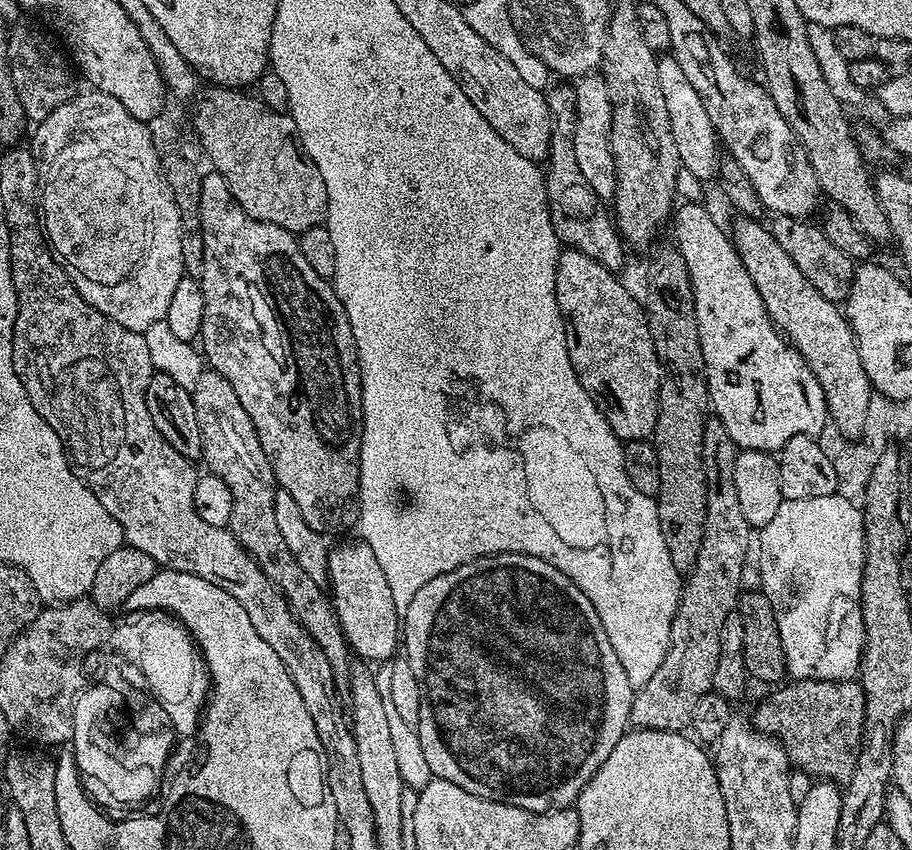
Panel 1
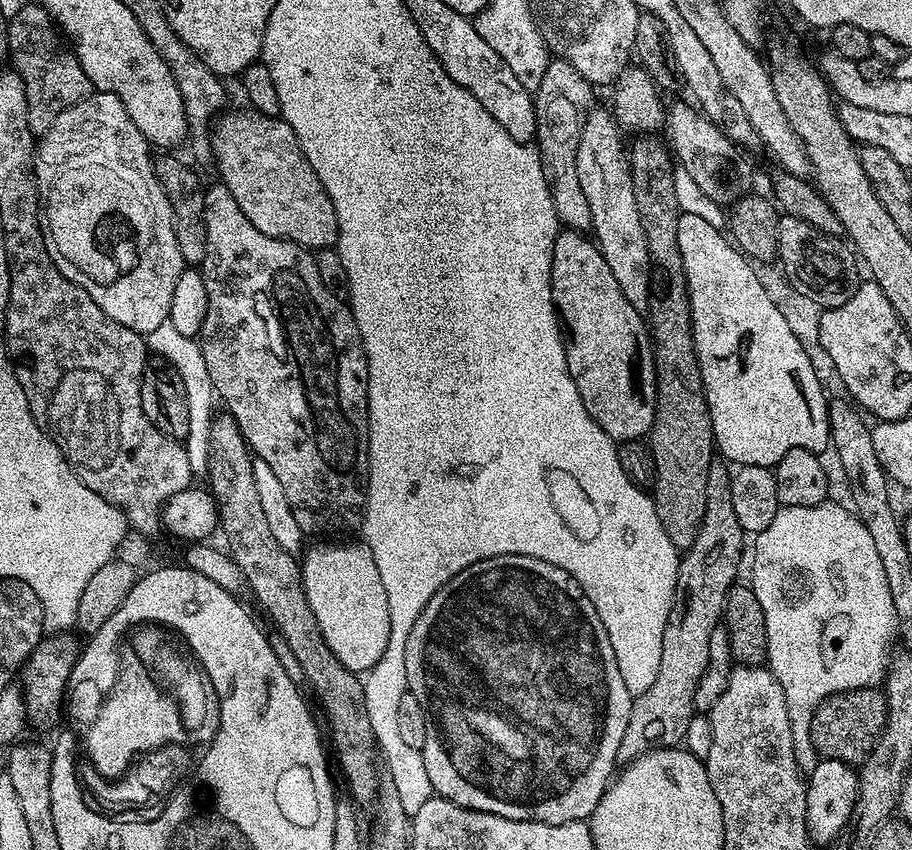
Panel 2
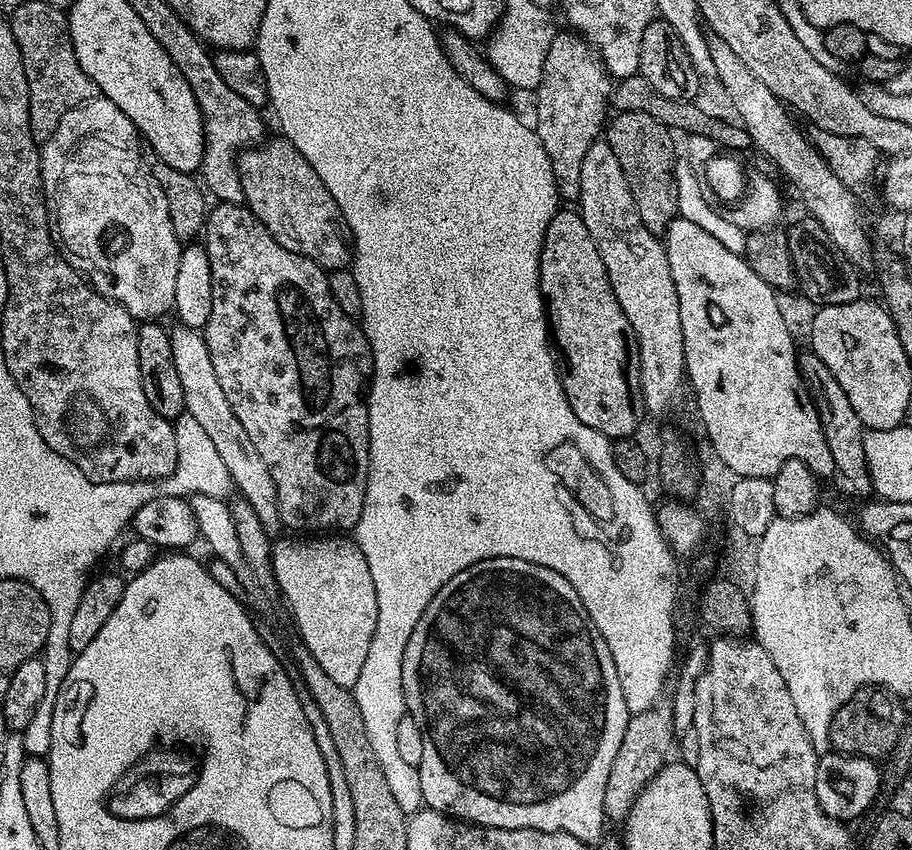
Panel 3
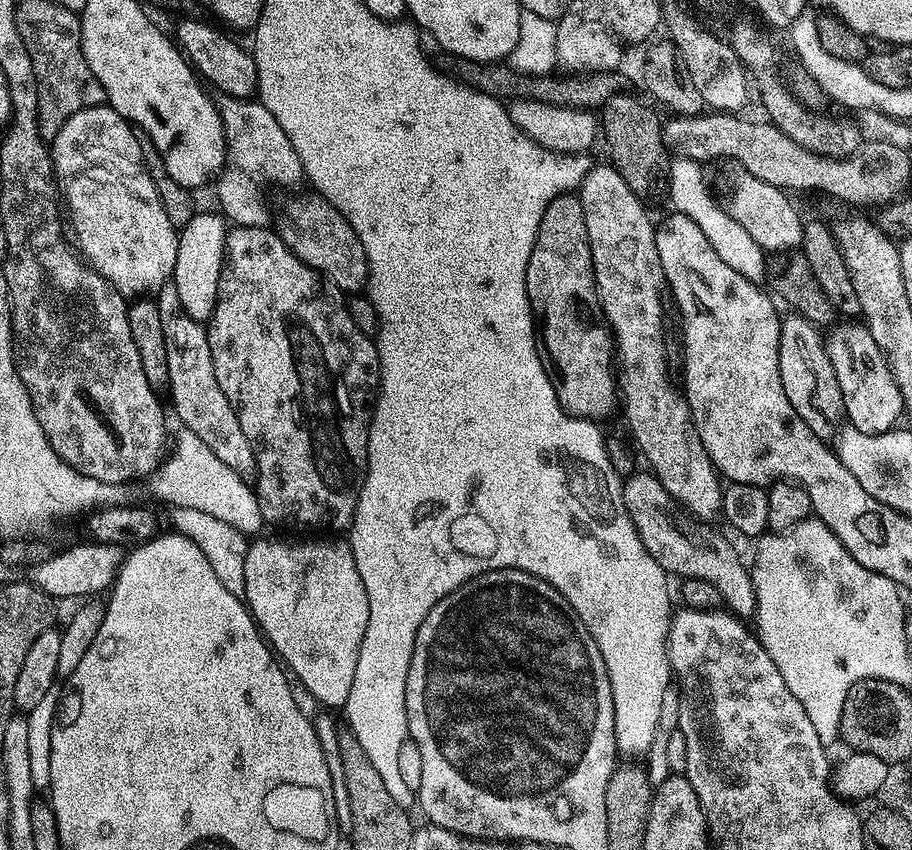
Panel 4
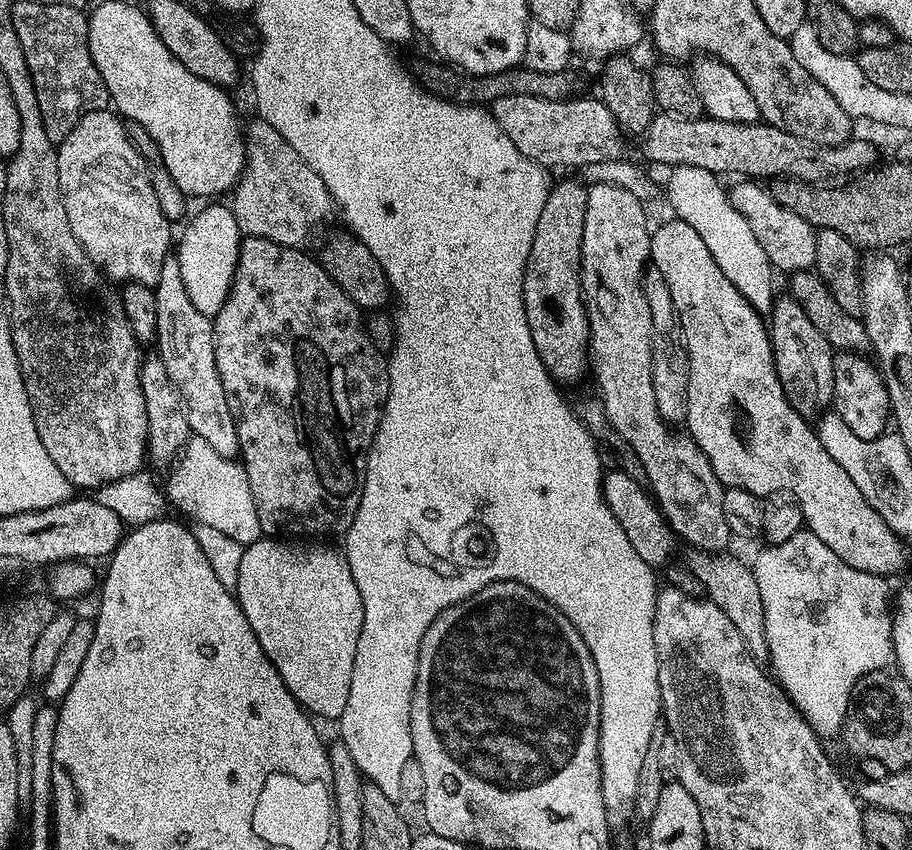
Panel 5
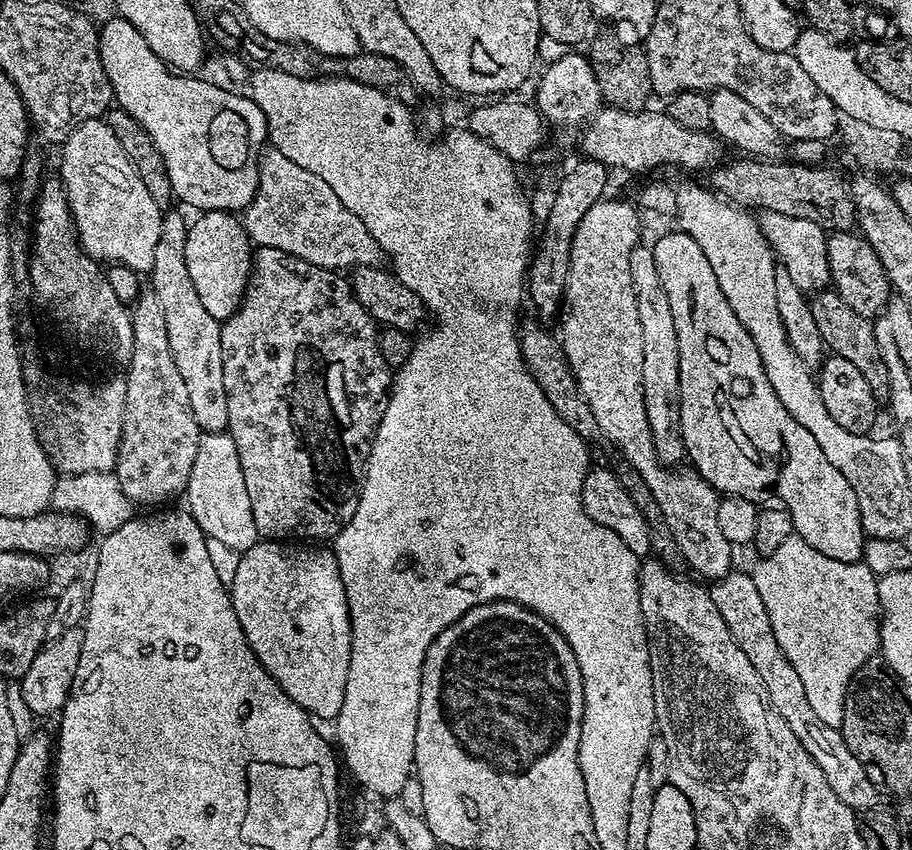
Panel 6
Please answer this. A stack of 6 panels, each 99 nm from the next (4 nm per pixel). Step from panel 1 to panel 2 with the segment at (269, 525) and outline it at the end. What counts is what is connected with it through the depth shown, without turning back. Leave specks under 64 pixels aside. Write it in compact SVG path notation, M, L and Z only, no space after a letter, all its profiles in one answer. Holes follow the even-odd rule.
M236 452L232 456L232 465L223 468L213 463L206 473L212 479L210 491L216 497L218 505L218 524L224 528L224 536L228 539L227 551L234 562L242 570L247 587L260 608L272 619L277 633L286 640L302 666L305 681L310 685L324 706L324 714L328 718L328 728L332 731L330 748L336 751L336 760L344 780L348 783L347 795L357 805L375 805L382 783L378 778L378 749L370 726L370 714L366 714L366 694L364 681L357 673L346 670L338 658L326 646L322 638L322 630L318 630L318 622L310 610L310 602L304 593L304 583L300 580L300 567L295 555L282 546L278 546L266 517L262 514L262 502L258 502L258 490L252 477L252 460Z

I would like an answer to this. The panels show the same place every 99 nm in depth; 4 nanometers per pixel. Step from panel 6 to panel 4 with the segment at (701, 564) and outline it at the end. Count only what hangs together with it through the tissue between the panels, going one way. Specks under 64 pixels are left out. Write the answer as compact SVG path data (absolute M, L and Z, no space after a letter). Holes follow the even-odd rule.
M593 163L592 168L581 182L578 195L582 202L582 214L586 214L586 234L594 266L596 296L600 300L600 311L607 327L614 337L614 348L618 353L618 386L622 391L622 412L628 419L628 428L632 431L630 440L638 449L639 455L653 476L666 486L666 490L691 515L705 521L711 521L712 515L721 511L720 503L724 497L722 480L712 460L698 438L698 430L692 421L692 411L688 399L672 381L668 373L668 344L664 341L664 304L660 295L665 295L666 285L662 262L658 258L656 229L654 220L648 217L645 201L639 200L626 186L622 174L611 163Z

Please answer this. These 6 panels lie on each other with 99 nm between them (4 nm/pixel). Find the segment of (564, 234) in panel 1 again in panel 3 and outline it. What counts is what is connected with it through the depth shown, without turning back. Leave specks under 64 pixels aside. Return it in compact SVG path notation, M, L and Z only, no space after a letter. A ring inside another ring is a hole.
M571 30L557 31L542 66L542 82L534 89L534 127L542 142L542 150L546 150L546 158L550 158L550 170L554 170L561 201L572 202L580 195L582 158L586 158L586 150L597 143L599 136L596 135L599 132L601 135L605 127L604 111L610 108L613 87L613 81L588 41Z

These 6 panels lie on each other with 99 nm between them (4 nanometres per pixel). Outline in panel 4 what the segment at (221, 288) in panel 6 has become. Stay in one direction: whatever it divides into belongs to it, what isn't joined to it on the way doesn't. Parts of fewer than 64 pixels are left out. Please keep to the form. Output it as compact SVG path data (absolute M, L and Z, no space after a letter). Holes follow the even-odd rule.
M197 211L178 232L178 258L174 262L171 284L178 290L178 302L190 318L201 322L211 320L218 298L218 282L224 265L224 242L229 225L223 215L215 211Z

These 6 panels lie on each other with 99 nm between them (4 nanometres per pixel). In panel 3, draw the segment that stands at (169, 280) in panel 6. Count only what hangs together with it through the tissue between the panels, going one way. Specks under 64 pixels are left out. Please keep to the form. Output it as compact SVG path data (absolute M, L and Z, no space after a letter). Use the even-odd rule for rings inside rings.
M176 326L176 329L173 327L170 335L174 366L178 366L178 378L182 378L182 394L187 415L192 416L209 436L210 442L214 442L218 455L222 457L222 463L230 474L235 491L248 503L250 510L258 514L258 522L262 522L266 529L275 529L280 511L274 478L270 478L270 470L266 462L262 462L262 454L254 450L254 442L250 442L242 422L238 422L238 414L234 414L234 409L226 399L226 393L218 383L218 374L214 374L214 362L210 362L210 350L203 335L197 329L183 326Z

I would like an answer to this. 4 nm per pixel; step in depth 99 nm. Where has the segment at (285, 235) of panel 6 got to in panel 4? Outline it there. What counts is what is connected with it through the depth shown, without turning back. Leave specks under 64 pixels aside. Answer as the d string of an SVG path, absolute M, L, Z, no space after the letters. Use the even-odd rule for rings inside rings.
M220 94L214 101L224 131L224 167L214 180L219 211L233 225L263 228L269 223L264 184L296 184L304 176L304 167L290 146L290 138L286 138L286 130L278 126L274 114L259 99L236 100Z

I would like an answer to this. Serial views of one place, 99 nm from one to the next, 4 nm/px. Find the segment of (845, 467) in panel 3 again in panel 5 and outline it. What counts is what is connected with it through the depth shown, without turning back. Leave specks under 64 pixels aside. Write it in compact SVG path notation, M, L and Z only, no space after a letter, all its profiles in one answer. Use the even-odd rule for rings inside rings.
M791 294L775 297L770 313L770 335L776 372L792 407L804 414L809 414L808 412L814 411L815 408L827 409L832 404L834 349L828 345L826 338L822 338L822 333L814 326L814 322L806 318L806 310L798 306Z

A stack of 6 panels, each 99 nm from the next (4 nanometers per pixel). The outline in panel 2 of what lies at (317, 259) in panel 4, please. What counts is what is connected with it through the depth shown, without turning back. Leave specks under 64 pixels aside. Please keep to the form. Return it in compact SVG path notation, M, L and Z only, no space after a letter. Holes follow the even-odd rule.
M255 110L249 113L249 116L225 115L215 125L214 164L220 167L219 179L230 190L230 194L234 194L242 214L246 214L246 218L250 218L250 222L254 222L262 234L289 240L309 250L333 247L340 236L334 202L330 202L330 194L326 194L318 174L304 157L294 130L280 116L264 116Z

